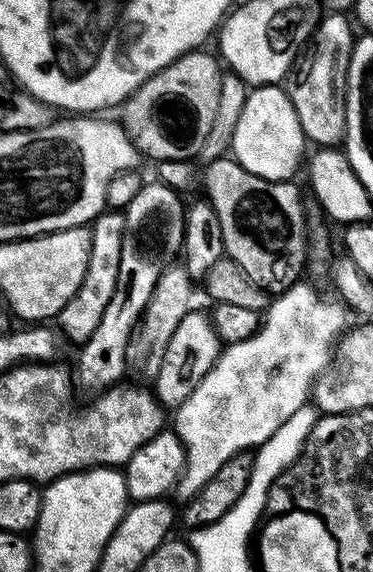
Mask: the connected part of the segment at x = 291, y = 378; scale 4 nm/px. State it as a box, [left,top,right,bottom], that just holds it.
[172,283,348,502]

